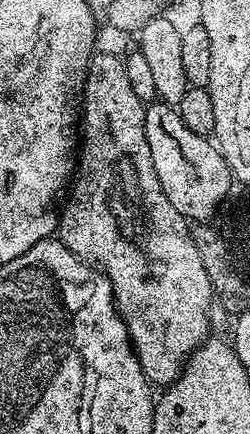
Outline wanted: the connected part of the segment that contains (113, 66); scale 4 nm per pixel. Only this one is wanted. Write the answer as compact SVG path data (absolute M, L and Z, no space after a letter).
M97 52L85 71L79 163L71 184L73 193L65 204L65 213L59 216L59 239L82 260L95 262L96 267L109 277L113 301L125 319L145 379L153 386L168 386L180 376L189 355L210 335L209 303L213 304L215 297L190 221L167 202L159 174L155 174L151 146L147 146L145 110L146 105L133 91L131 79L127 78L125 60Z

